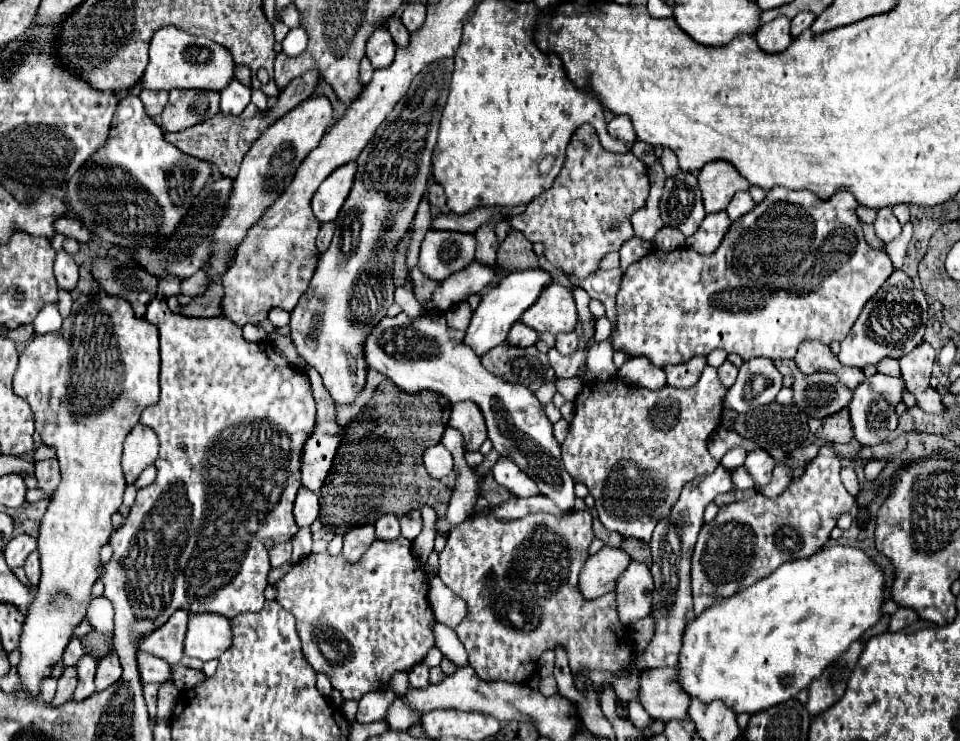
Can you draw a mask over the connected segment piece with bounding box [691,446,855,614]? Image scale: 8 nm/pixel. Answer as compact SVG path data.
M821 446L817 458L809 462L799 480L789 484L785 494L777 498L755 494L719 508L717 518L701 528L691 560L695 614L769 576L783 562L809 558L821 550L837 526L837 518L855 504L855 498L841 484L839 470L839 456L829 446Z

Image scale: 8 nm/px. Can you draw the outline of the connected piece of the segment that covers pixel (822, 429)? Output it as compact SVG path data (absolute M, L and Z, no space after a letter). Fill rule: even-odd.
M841 410L829 418L817 420L817 418L809 418L809 428L811 432L825 442L849 442L853 438L853 430L851 430L851 420L849 420L849 410Z

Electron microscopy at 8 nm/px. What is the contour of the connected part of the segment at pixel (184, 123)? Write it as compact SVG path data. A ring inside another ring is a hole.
M171 90L169 102L161 114L167 132L181 132L219 112L219 92L215 90Z

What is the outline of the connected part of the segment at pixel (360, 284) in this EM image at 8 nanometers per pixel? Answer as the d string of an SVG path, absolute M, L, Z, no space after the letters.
M445 58L429 64L423 72L415 76L407 94L397 102L389 118L377 128L377 134L369 140L369 146L357 158L357 174L353 188L335 220L337 230L327 252L319 256L313 280L299 304L291 312L291 338L301 358L305 358L323 378L323 384L337 404L353 404L357 394L365 388L367 366L365 366L365 338L369 330L377 326L381 318L387 316L387 308L393 304L395 282L393 282L393 258L395 248L401 238L411 230L417 206L425 194L429 172L431 172L431 152L437 142L439 118L447 102L449 82L451 82L453 60Z

